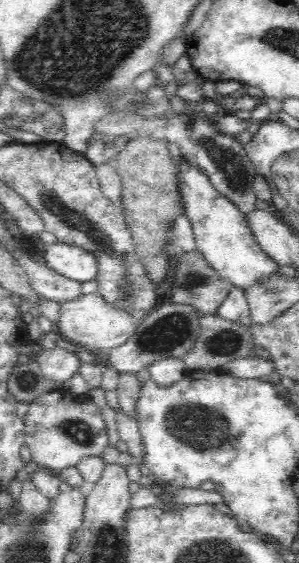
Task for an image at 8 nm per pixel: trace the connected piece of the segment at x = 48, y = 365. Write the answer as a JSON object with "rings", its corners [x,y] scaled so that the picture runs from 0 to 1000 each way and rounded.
{"rings":[[[191,615],[164,622],[120,622],[110,634],[130,648],[137,664],[197,682],[264,663],[274,645],[251,627]]]}

